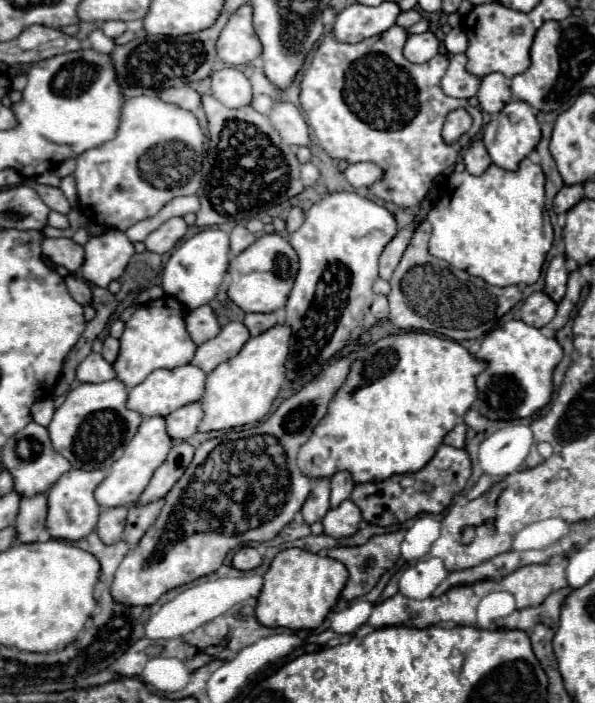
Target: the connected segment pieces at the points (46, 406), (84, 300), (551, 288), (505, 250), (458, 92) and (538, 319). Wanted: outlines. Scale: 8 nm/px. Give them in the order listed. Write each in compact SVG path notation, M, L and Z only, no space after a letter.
M44 398L44 400L38 400L34 406L32 406L32 420L40 426L48 426L50 420L54 416L54 404L52 404L52 398Z
M72 274L72 276L66 278L66 286L68 286L72 298L74 298L78 304L86 306L86 304L92 302L92 290L90 290L88 284L86 284L84 280L80 280L76 274Z
M556 256L552 258L548 270L546 270L546 286L544 292L552 296L552 300L558 304L566 292L566 280L568 280L568 270L566 270L566 258Z
M528 158L522 160L516 172L506 172L496 164L482 176L452 172L452 192L426 216L432 224L428 252L492 286L534 284L554 240L544 206L545 181L542 168Z
M456 54L450 58L448 72L442 78L442 90L454 98L472 98L480 88L480 78L472 76L466 70L468 58L464 54Z
M534 292L522 304L520 314L522 314L522 322L526 322L526 324L530 324L534 328L542 328L554 318L556 304L544 292Z

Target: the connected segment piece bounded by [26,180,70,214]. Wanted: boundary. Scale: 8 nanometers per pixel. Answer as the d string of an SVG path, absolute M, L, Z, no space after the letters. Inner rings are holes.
M26 180L38 194L40 198L46 202L46 206L50 210L56 210L60 214L68 214L70 212L70 204L66 200L66 196L62 194L60 188L54 188L54 186L44 186L44 184L38 184L36 180Z

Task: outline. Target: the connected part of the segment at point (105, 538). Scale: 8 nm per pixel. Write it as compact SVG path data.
M116 506L116 508L104 508L100 512L98 524L96 524L96 534L104 544L116 544L124 532L126 524L126 506Z

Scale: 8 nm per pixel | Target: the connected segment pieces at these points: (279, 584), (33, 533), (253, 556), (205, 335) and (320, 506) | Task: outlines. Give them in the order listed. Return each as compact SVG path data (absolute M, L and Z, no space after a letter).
M288 548L276 554L268 572L264 574L264 586L258 596L256 618L268 628L312 630L318 628L328 612L336 606L338 596L348 580L348 570L338 560L318 556L308 550Z
M38 494L32 498L20 500L20 512L14 520L16 540L22 544L30 544L38 540L38 534L44 530L46 522L46 494Z
M244 546L242 550L238 550L234 554L234 560L232 560L232 566L236 570L242 570L242 572L248 572L248 570L254 570L262 564L262 556L258 554L256 548L252 546Z
M208 304L190 310L186 314L186 326L188 326L192 340L198 346L204 344L204 340L212 340L212 336L218 336L218 332L220 332L220 324Z
M326 478L312 480L310 496L300 510L304 522L306 524L320 522L328 510L330 510L330 480L326 480Z

